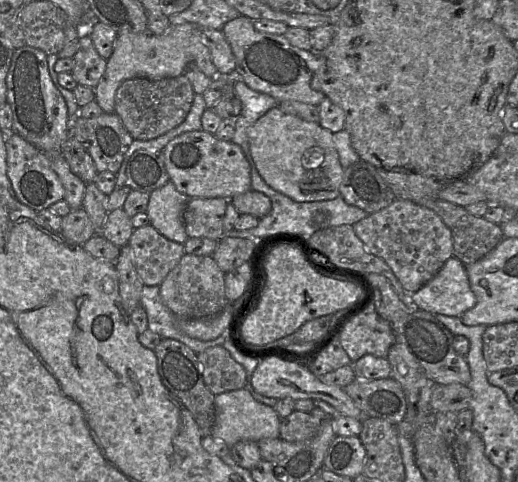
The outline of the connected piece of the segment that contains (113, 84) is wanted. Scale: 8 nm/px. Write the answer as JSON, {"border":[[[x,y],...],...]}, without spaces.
{"border":[[[186,22],[173,25],[163,35],[154,35],[149,31],[118,34],[113,54],[107,60],[105,73],[94,88],[94,100],[104,113],[113,113],[116,91],[124,81],[137,77],[149,80],[175,78],[185,74],[190,63],[195,63],[207,77],[218,77],[218,70],[205,44],[203,30],[193,23]]]}

